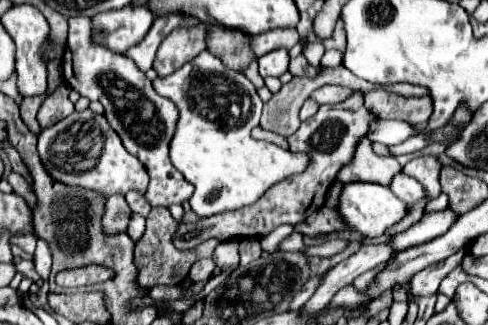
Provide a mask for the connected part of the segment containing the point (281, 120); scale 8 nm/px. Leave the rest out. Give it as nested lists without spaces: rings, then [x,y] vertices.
[[[292,77],[290,83],[282,85],[282,89],[272,95],[268,103],[264,103],[260,127],[266,131],[280,133],[284,137],[292,135],[300,127],[298,111],[302,103],[312,95],[314,89],[326,85],[328,81],[322,81],[322,77],[310,79],[310,77]]]

